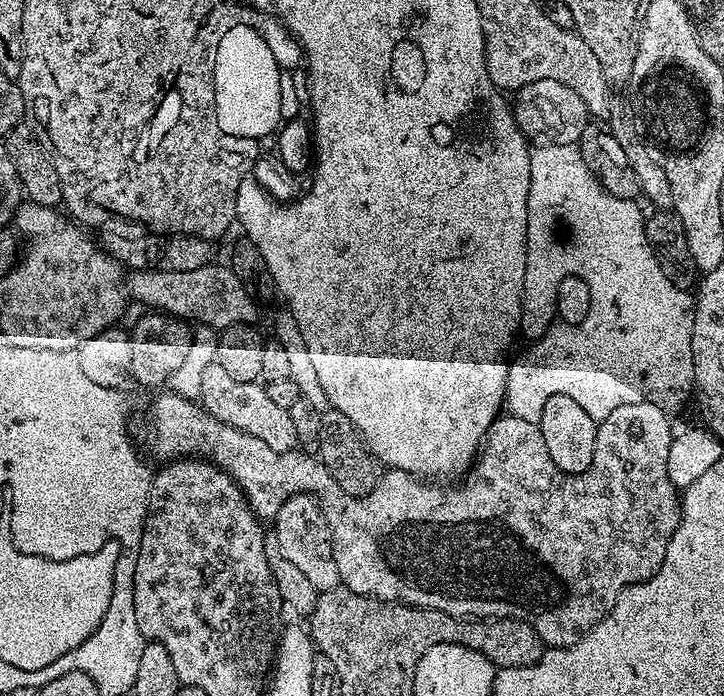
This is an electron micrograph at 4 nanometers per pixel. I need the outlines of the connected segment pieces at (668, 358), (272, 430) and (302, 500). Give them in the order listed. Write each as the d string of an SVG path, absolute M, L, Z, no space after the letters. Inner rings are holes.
M537 144L531 149L530 194L526 202L526 214L532 212L532 248L536 248L536 244L544 244L545 247L549 247L549 251L564 252L564 264L568 273L579 274L590 290L590 310L581 324L553 322L549 329L542 334L540 340L531 341L527 345L529 348L516 361L513 359L509 363L508 382L504 395L504 408L507 415L526 418L526 422L539 424L542 418L542 406L546 406L546 402L550 398L554 398L554 394L566 394L566 398L578 402L578 406L582 406L582 410L586 410L586 414L590 414L590 418L594 418L597 422L604 420L606 414L618 410L618 406L630 406L630 402L652 402L654 406L668 410L680 408L687 400L690 400L694 392L691 377L694 374L692 365L692 327L696 313L694 296L691 291L678 287L674 282L670 282L670 278L666 278L660 260L648 244L644 229L646 216L645 213L640 213L638 205L636 200L614 198L614 194L610 194L603 188L598 182L598 178L594 178L594 174L590 174L590 166L586 166L586 162L582 162L582 154L576 144ZM536 228L556 228L556 232L552 232L552 236L556 236L556 240L552 240L552 236L544 236L544 232L540 232L540 236L536 236Z
M214 362L206 366L206 374L202 374L202 390L198 400L215 420L234 426L246 434L254 434L254 438L262 438L270 450L291 452L297 447L294 421L290 419L288 409L278 406L270 398L263 383L238 382L229 372L222 370L220 364Z
M307 492L291 496L282 506L282 510L278 510L274 531L279 544L282 545L282 554L286 554L287 560L294 562L298 570L302 570L303 576L316 587L317 592L325 592L340 584L336 551L332 548L332 535L315 496Z

